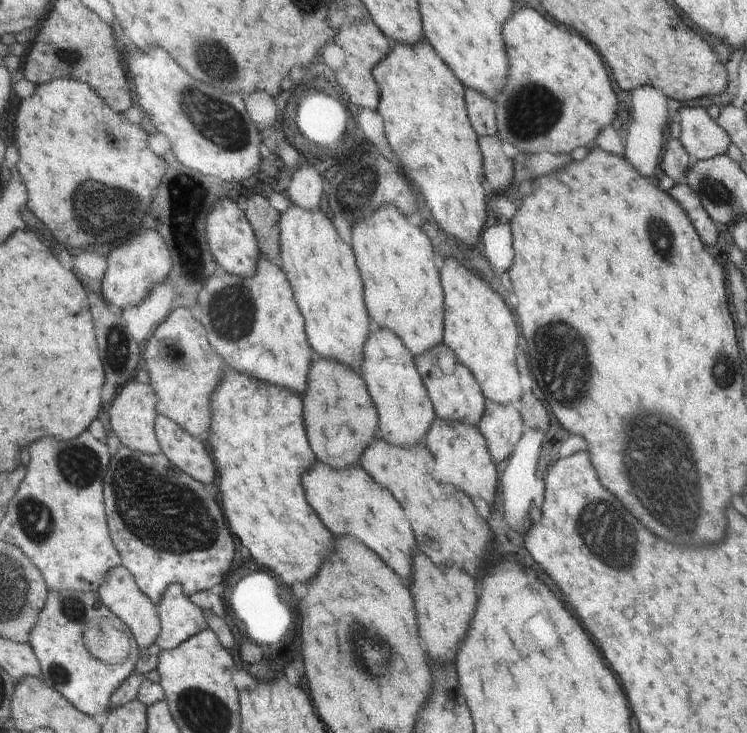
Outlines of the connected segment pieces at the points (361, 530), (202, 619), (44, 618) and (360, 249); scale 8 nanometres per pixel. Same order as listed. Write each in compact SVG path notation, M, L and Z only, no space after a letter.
M316 462L302 482L306 482L306 498L310 498L310 506L322 514L322 522L334 530L334 536L350 534L354 538L362 538L362 542L366 542L366 546L379 554L388 566L394 566L392 570L398 570L402 578L410 580L410 548L416 546L416 540L400 504L386 488L374 482L358 464L346 470L334 470Z
M172 584L158 606L163 632L157 644L163 650L175 650L190 638L210 629L206 612L186 594L182 584Z
M51 590L50 598L42 613L40 622L32 634L31 644L44 670L44 680L48 686L56 688L70 700L81 712L92 717L110 713L114 694L136 671L140 660L140 649L137 639L132 640L132 656L126 664L108 664L96 660L84 642L86 618L99 618L111 615L112 610L106 606L99 592L74 592L74 590Z
M386 203L354 226L352 246L354 254L358 254L362 280L366 282L370 318L394 331L416 356L442 341L445 298L442 298L441 276L434 266L434 250L428 236L410 224L406 214L394 203Z

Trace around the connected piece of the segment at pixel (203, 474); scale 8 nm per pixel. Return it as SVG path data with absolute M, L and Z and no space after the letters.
M164 415L157 418L157 435L161 439L163 452L177 466L206 485L218 478L218 470L206 440L196 438L184 430L174 419Z

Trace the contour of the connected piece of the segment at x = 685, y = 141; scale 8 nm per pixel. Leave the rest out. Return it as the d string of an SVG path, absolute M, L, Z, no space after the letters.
M674 105L674 116L678 120L680 142L692 162L726 155L731 145L728 133L708 115L704 107L681 107Z

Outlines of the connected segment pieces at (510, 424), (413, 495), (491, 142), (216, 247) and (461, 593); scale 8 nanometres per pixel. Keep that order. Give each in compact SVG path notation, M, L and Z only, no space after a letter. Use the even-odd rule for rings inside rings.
M485 399L485 414L478 421L478 430L490 443L490 454L498 462L510 458L515 450L515 444L521 439L522 414L512 403L503 405L493 400Z
M376 438L366 454L362 454L362 466L382 482L382 486L390 486L394 494L398 494L398 502L406 506L406 514L410 514L410 522L414 522L414 534L418 534L418 548L426 550L438 566L460 564L470 574L482 566L490 552L490 528L476 512L472 500L458 488L442 486L434 480L434 458L422 446L392 446L382 438ZM456 558L456 560L452 560Z
M480 135L478 138L482 156L484 156L484 172L486 180L492 186L492 195L508 190L508 184L512 180L515 166L518 162L509 159L502 151L503 141L494 135Z
M230 198L222 200L210 213L207 220L207 237L211 244L211 250L220 266L233 275L251 277L257 269L257 258L261 256L257 240L246 218L245 212Z
M414 550L414 576L410 590L414 590L414 602L418 602L417 627L424 649L428 652L430 662L448 661L448 654L456 652L468 622L476 608L476 582L464 570L456 566L438 568L432 560Z

